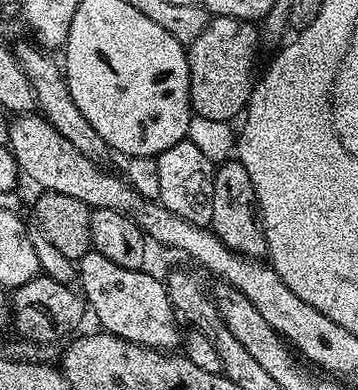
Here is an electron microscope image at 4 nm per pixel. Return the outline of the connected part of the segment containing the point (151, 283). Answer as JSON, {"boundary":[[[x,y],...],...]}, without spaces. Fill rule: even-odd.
{"boundary":[[[92,251],[77,263],[77,285],[90,312],[95,312],[95,317],[99,320],[98,328],[102,332],[112,333],[114,337],[150,349],[171,351],[181,341],[180,322],[171,305],[166,284],[147,272],[143,269],[119,267],[112,260],[105,259],[104,255]]]}

